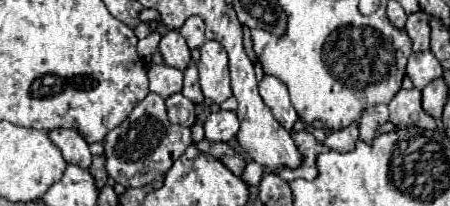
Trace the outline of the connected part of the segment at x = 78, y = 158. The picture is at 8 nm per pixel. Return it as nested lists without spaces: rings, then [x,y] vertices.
[[[51,130],[49,138],[59,146],[65,162],[75,164],[75,166],[85,168],[85,170],[91,166],[89,146],[77,130]]]

